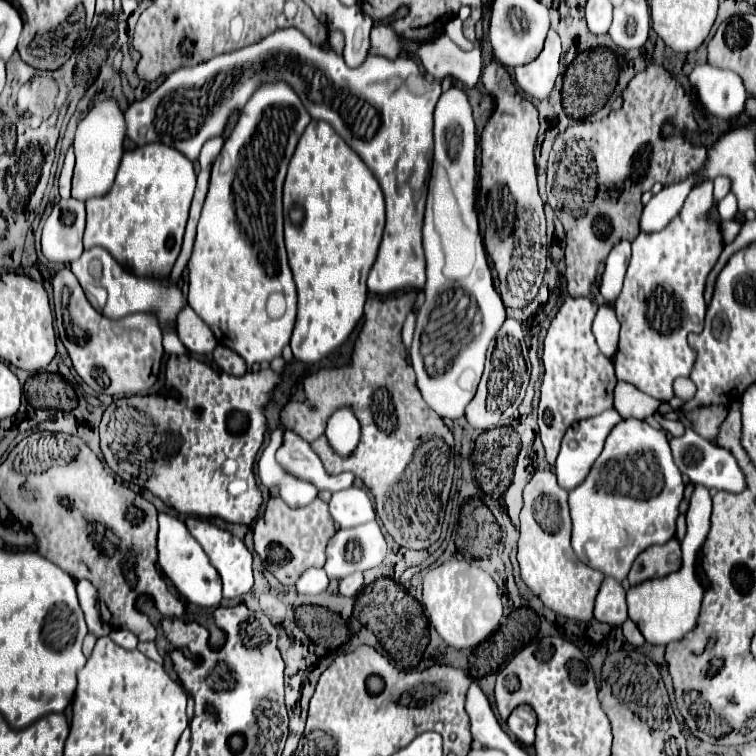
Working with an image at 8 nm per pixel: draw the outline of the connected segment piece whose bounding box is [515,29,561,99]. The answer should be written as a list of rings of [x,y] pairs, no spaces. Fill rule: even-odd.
[[[551,29],[545,41],[541,55],[521,67],[515,67],[515,79],[519,87],[533,99],[547,99],[559,77],[559,59],[561,59],[561,41],[559,35]]]

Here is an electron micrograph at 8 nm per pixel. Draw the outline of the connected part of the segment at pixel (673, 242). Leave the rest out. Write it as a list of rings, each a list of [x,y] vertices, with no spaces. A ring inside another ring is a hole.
[[[705,181],[691,189],[681,213],[661,231],[655,233],[639,233],[633,241],[633,257],[627,267],[623,289],[615,301],[615,311],[621,323],[621,339],[619,349],[615,353],[615,373],[619,381],[631,383],[657,401],[669,401],[673,397],[673,379],[689,377],[691,367],[695,363],[695,351],[687,343],[689,333],[699,333],[703,329],[705,319],[705,301],[703,289],[709,271],[723,251],[721,229],[717,223],[707,219],[707,213],[713,205],[713,181]]]

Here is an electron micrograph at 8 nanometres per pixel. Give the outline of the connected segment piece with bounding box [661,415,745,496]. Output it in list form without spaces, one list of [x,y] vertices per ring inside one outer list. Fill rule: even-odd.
[[[665,417],[661,421],[661,427],[665,431],[669,431],[675,439],[671,439],[671,451],[673,451],[673,459],[675,459],[675,465],[679,467],[679,471],[683,475],[689,477],[689,481],[693,481],[695,485],[705,485],[707,489],[710,489],[710,495],[714,496],[717,491],[729,491],[729,493],[739,493],[745,489],[745,475],[741,471],[741,467],[737,465],[737,459],[733,457],[731,451],[715,445],[713,441],[707,441],[703,439],[701,435],[697,435],[695,431],[687,429],[685,433],[685,425],[679,421],[679,419],[673,419],[673,417]],[[683,435],[683,437],[681,437]],[[715,487],[717,491],[711,489]]]

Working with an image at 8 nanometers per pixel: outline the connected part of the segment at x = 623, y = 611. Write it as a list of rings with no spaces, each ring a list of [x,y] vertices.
[[[605,577],[597,601],[595,601],[595,619],[621,625],[627,619],[627,603],[625,603],[625,589],[613,577]]]

